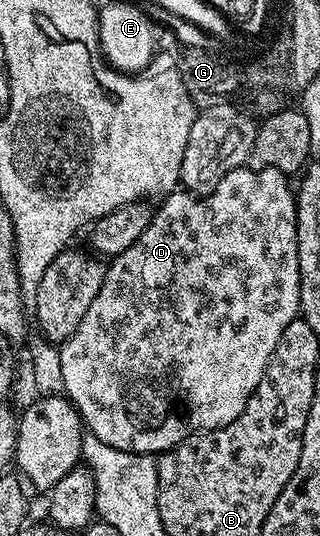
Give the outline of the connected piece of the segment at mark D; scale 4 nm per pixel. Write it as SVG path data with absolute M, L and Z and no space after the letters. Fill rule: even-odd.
M242 167L233 169L227 175L223 175L223 179L219 179L219 183L208 190L204 195L194 195L189 191L174 191L164 198L165 201L153 215L153 222L147 227L147 231L143 231L143 235L139 235L137 242L131 247L127 247L127 251L123 251L119 256L110 260L105 270L104 281L99 289L98 295L91 301L87 315L81 320L79 327L74 333L62 342L58 353L60 355L60 366L63 372L63 391L72 401L77 412L81 415L84 428L88 430L92 436L97 437L103 443L107 443L116 449L122 449L128 453L148 453L150 455L160 455L168 453L177 448L178 445L184 443L192 433L203 433L206 429L217 429L220 425L231 423L235 419L239 419L241 412L247 407L247 403L251 399L251 395L255 391L255 387L259 387L259 379L263 379L265 368L269 366L271 355L275 351L275 347L279 343L279 339L283 335L283 331L287 327L287 323L291 323L299 316L301 307L301 276L299 275L299 259L297 258L297 198L294 190L289 190L290 178L286 174L281 173L278 169L250 169Z

